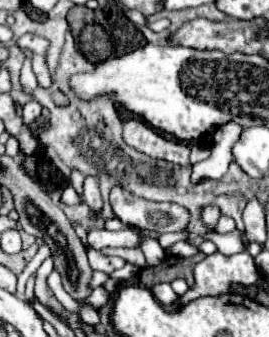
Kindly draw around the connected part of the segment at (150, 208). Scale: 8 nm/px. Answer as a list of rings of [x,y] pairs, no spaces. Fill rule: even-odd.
[[[113,187],[109,201],[113,213],[123,223],[135,225],[139,229],[175,233],[175,231],[183,231],[189,221],[189,213],[177,203],[137,199],[137,195],[129,195],[129,191],[125,191],[123,187]]]

